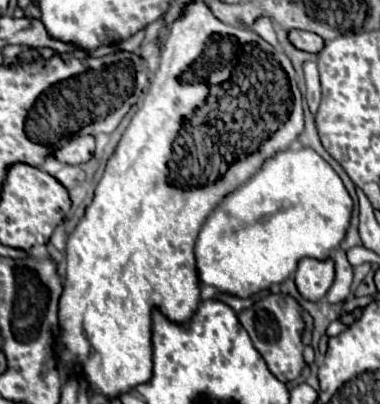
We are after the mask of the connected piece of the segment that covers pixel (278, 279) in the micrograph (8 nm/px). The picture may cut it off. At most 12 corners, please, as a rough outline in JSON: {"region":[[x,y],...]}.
{"region":[[284,150],[196,240],[202,286],[248,298],[324,260],[352,198]]}

